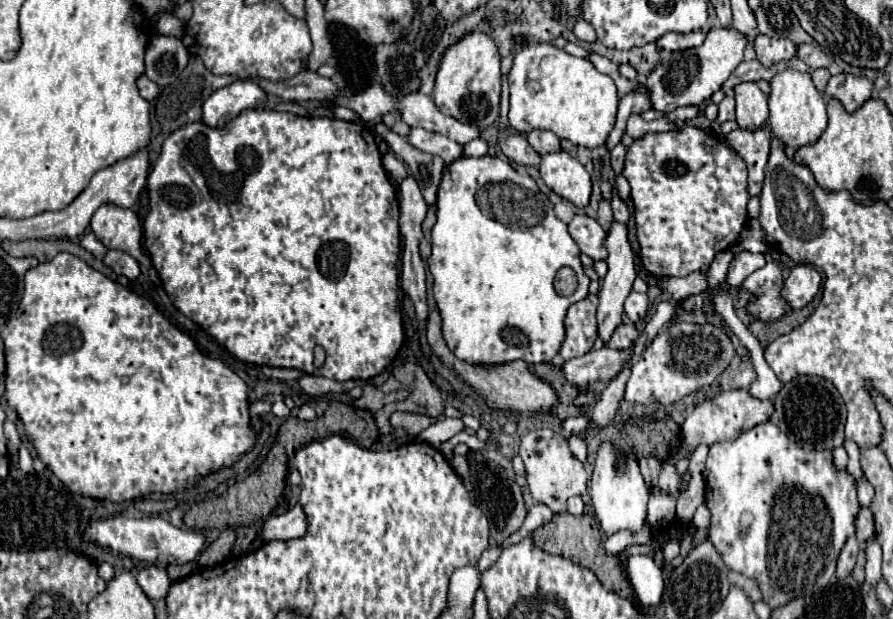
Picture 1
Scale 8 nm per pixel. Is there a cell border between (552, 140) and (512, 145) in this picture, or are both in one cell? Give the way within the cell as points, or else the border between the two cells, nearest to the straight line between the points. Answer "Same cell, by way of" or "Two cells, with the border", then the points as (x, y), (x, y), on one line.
Two cells, with the border (525, 134), (527, 142), (529, 142), (529, 144), (533, 147), (533, 150), (535, 150), (535, 152), (538, 152), (542, 157)

